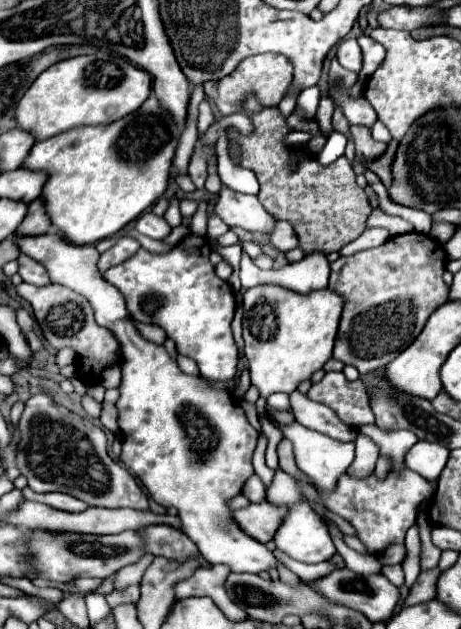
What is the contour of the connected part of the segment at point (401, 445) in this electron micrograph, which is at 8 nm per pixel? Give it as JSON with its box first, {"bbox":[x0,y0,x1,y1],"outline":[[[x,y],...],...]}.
{"bbox":[357,425,419,471],"outline":[[[365,425],[361,429],[357,429],[357,433],[363,433],[367,437],[371,437],[379,449],[381,449],[381,455],[387,455],[393,459],[393,471],[401,471],[405,465],[403,465],[403,457],[405,453],[419,441],[415,437],[415,433],[411,431],[389,431],[389,433],[383,433],[377,425]]]}

